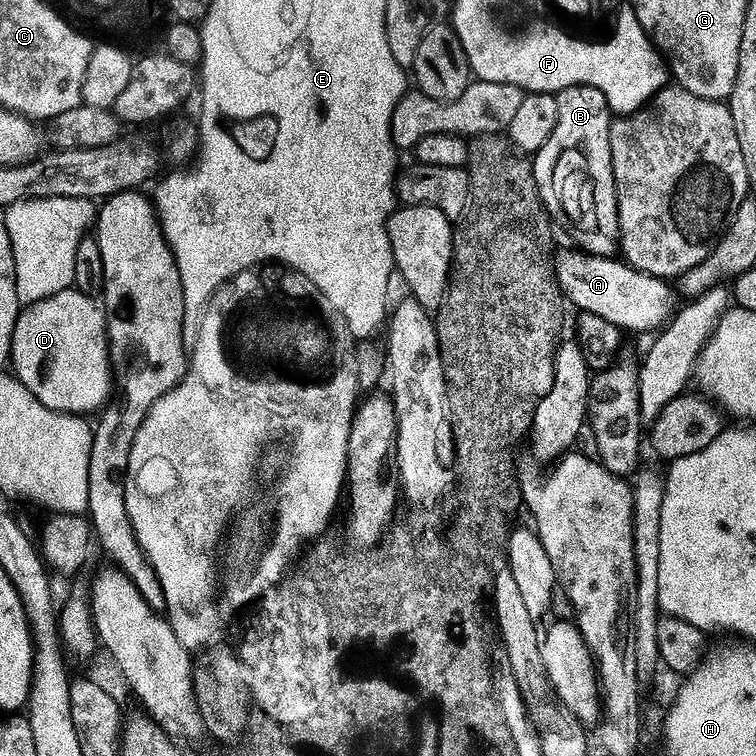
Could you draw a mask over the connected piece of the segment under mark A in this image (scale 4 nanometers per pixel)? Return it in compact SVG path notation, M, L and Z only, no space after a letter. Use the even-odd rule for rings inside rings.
M568 248L565 252L560 252L557 256L554 256L554 275L556 278L557 285L562 293L563 299L566 301L569 300L570 303L576 307L576 310L580 312L589 312L590 314L596 314L601 318L606 318L608 323L613 323L614 326L623 330L625 333L628 332L648 332L651 328L653 330L659 329L661 326L668 324L668 322L672 319L674 313L678 308L678 301L676 302L677 293L674 291L672 293L672 288L667 279L661 278L659 276L652 276L648 272L642 272L637 269L630 267L630 265L625 264L623 259L620 258L611 258L609 256L589 256L587 252L583 250L575 250Z

